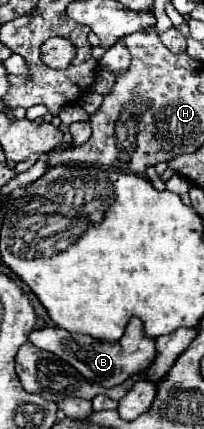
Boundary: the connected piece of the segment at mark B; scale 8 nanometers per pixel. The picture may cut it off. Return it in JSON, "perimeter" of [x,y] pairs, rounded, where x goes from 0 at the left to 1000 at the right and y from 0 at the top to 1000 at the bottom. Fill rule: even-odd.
{"perimeter":[[[681,744],[642,748],[642,758],[623,762],[613,781],[583,795],[475,795],[426,781],[338,776],[289,762],[181,767],[142,781],[142,795],[201,814],[221,814],[221,790],[260,790],[260,795],[230,795],[230,800],[250,800],[250,809],[230,809],[240,818],[260,818],[279,832],[299,832],[309,841],[358,851],[377,865],[397,865],[397,874],[426,888],[485,893],[505,902],[564,902],[564,897],[603,893],[623,879],[662,874],[672,865],[721,860],[760,832],[760,795],[740,786],[701,781],[701,758]]]}

